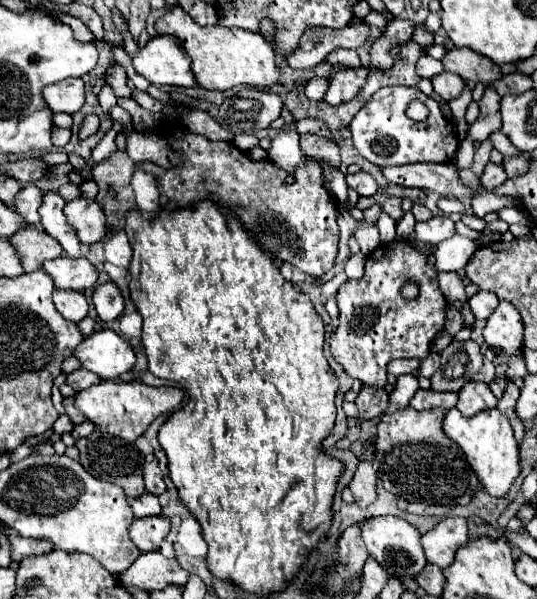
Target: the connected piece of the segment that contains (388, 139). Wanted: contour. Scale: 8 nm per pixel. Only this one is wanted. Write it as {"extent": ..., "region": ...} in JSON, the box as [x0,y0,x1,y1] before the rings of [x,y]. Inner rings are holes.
{"extent":[349,86,459,168],"region":[[[385,86],[377,90],[371,100],[355,114],[349,128],[359,154],[379,168],[413,162],[451,162],[459,148],[455,124],[441,114],[439,102],[435,98],[425,96],[415,86]],[[411,100],[421,100],[427,106],[429,116],[425,120],[415,122],[407,118],[407,106]]]}

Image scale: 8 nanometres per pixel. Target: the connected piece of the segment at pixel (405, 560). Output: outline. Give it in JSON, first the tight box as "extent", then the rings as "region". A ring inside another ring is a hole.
{"extent":[361,516,427,578],"region":[[[377,516],[377,518],[367,518],[361,522],[361,538],[367,546],[369,556],[373,556],[391,576],[403,578],[403,576],[417,576],[427,560],[423,554],[423,548],[419,544],[419,532],[413,528],[407,520],[401,520],[397,516]]]}

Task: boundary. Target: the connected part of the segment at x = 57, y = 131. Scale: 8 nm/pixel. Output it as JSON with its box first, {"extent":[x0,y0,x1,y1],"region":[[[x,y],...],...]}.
{"extent":[51,128,71,148],"region":[[[53,128],[53,136],[51,136],[51,142],[55,148],[61,148],[69,142],[71,138],[71,130],[65,130],[65,128]]]}

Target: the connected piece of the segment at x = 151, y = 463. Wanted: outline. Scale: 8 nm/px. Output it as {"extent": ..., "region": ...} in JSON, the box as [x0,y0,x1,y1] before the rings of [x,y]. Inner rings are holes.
{"extent":[143,454,165,496],"region":[[[155,454],[145,456],[145,464],[143,464],[143,480],[145,480],[145,488],[147,492],[159,496],[165,492],[165,482],[159,470],[159,462],[155,458]]]}

